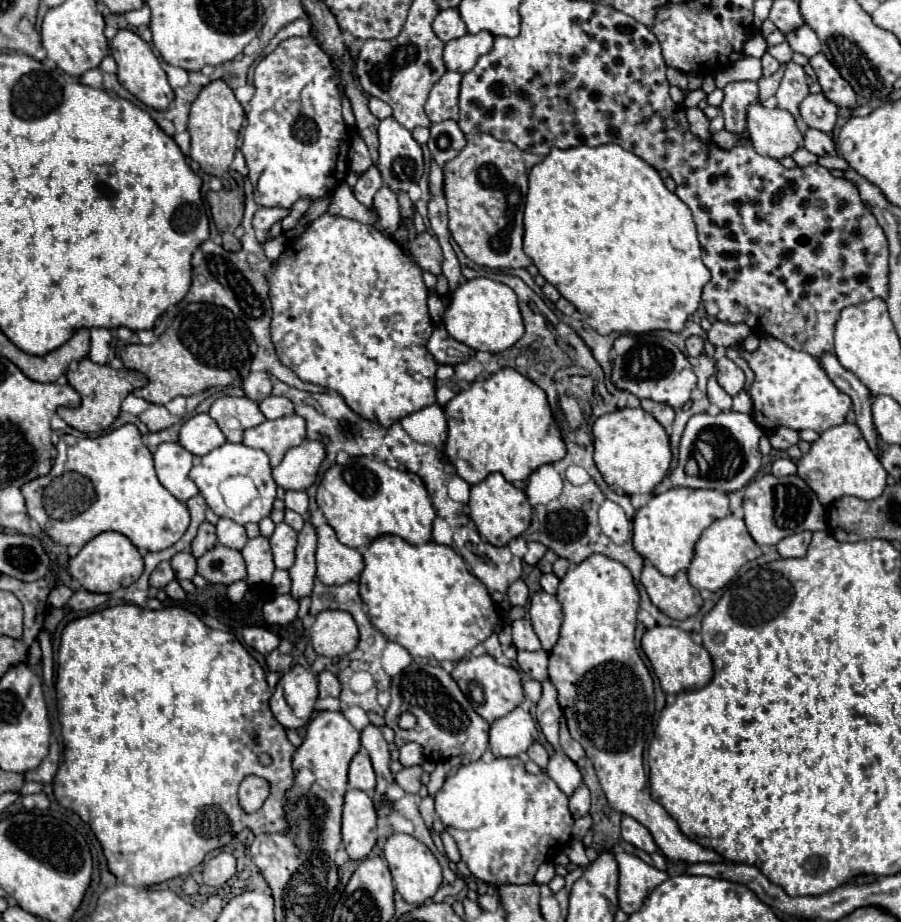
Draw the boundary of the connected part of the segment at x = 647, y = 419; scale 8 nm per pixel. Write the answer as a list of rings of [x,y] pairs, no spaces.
[[[624,408],[600,416],[592,424],[594,462],[610,488],[622,494],[650,494],[664,480],[670,468],[672,452],[668,436],[660,422],[656,422],[642,408]]]

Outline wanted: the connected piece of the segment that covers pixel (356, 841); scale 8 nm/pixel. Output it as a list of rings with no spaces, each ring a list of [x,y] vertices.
[[[348,790],[342,812],[342,842],[352,860],[364,860],[377,841],[377,814],[370,796]]]

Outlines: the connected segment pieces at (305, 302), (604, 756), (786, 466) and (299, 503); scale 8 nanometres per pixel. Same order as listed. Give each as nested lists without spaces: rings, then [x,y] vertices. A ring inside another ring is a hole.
[[[326,212],[314,222],[310,222],[300,236],[288,242],[288,246],[284,248],[276,264],[272,264],[272,270],[266,274],[266,280],[270,286],[270,302],[272,302],[270,334],[272,334],[272,344],[276,348],[276,356],[286,368],[294,370],[294,374],[298,374],[302,382],[312,382],[312,384],[338,392],[356,414],[362,414],[362,418],[374,420],[382,426],[390,426],[398,422],[400,418],[412,412],[418,412],[426,406],[432,406],[436,402],[438,364],[432,358],[432,354],[426,350],[426,342],[434,330],[434,322],[430,320],[430,314],[428,314],[428,288],[422,280],[422,270],[404,254],[404,248],[398,246],[398,242],[394,242],[392,236],[382,234],[374,226],[368,226],[350,218],[342,218],[342,216],[332,216]]]
[[[592,554],[582,564],[570,568],[564,574],[556,598],[564,610],[564,622],[560,630],[560,640],[550,650],[548,678],[558,690],[558,702],[562,706],[570,736],[582,744],[586,756],[592,760],[608,804],[614,810],[632,816],[634,820],[644,824],[652,832],[654,842],[668,860],[682,860],[686,864],[720,862],[722,858],[716,852],[688,840],[680,832],[674,818],[658,802],[650,798],[642,754],[644,754],[646,736],[648,732],[652,732],[654,690],[652,690],[652,676],[634,646],[634,628],[636,628],[636,612],[640,596],[634,586],[630,570],[626,570],[626,566],[614,562],[612,558],[606,558],[602,554]]]
[[[778,458],[772,464],[772,474],[774,476],[790,476],[790,474],[796,474],[796,464],[792,460],[788,460],[788,458]]]
[[[296,490],[286,492],[284,504],[286,504],[288,510],[294,510],[294,512],[298,512],[302,516],[306,516],[306,512],[308,512],[308,496],[306,496],[306,492],[296,492]]]

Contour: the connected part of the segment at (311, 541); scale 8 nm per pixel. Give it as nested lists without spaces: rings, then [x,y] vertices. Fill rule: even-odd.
[[[306,518],[302,532],[298,534],[296,562],[288,570],[290,580],[292,580],[290,596],[294,600],[300,600],[300,598],[312,594],[312,582],[314,582],[314,574],[316,574],[314,554],[316,554],[316,530],[314,530],[310,518]]]

